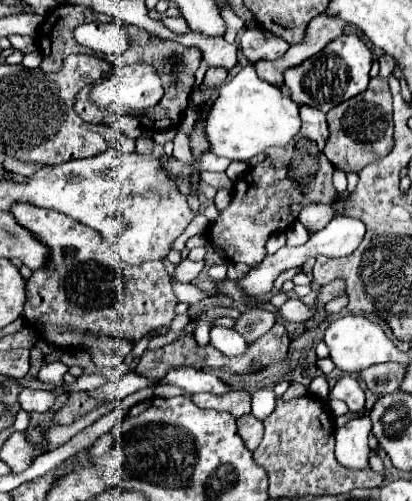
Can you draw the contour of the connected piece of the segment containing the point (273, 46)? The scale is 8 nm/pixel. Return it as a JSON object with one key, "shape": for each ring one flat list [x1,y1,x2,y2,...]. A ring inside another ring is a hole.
{"shape":[[256,28,256,30,246,30,242,34,240,48,248,62,258,62,258,60,280,58,290,48,290,44,264,28]]}

